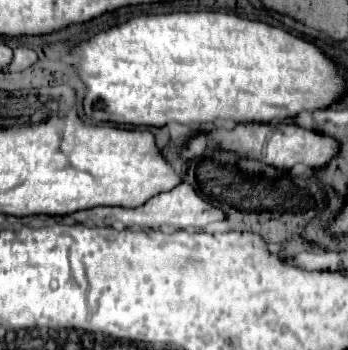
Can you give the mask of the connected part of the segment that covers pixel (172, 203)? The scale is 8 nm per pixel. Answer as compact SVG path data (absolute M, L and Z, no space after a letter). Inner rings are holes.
M181 182L177 184L173 190L167 190L167 192L161 192L157 196L153 196L151 200L147 200L145 204L137 206L137 208L121 208L121 206L113 206L113 208L107 208L109 210L109 218L107 218L107 224L113 224L113 222L121 222L125 226L139 226L139 228L161 228L161 226L175 226L175 228L201 228L201 226L207 226L207 222L217 222L217 220L223 220L223 212L209 206L207 202L203 202L197 192Z

